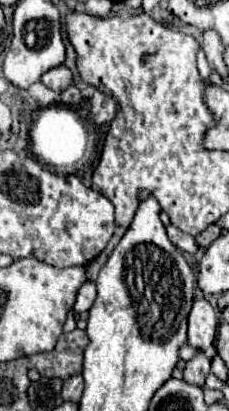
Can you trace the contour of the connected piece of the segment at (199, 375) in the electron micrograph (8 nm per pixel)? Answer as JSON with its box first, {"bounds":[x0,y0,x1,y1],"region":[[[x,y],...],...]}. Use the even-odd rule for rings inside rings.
{"bounds":[184,353,210,387],"region":[[[198,353],[194,359],[190,359],[184,367],[184,381],[190,385],[204,387],[206,375],[210,373],[210,361],[204,353]]]}

